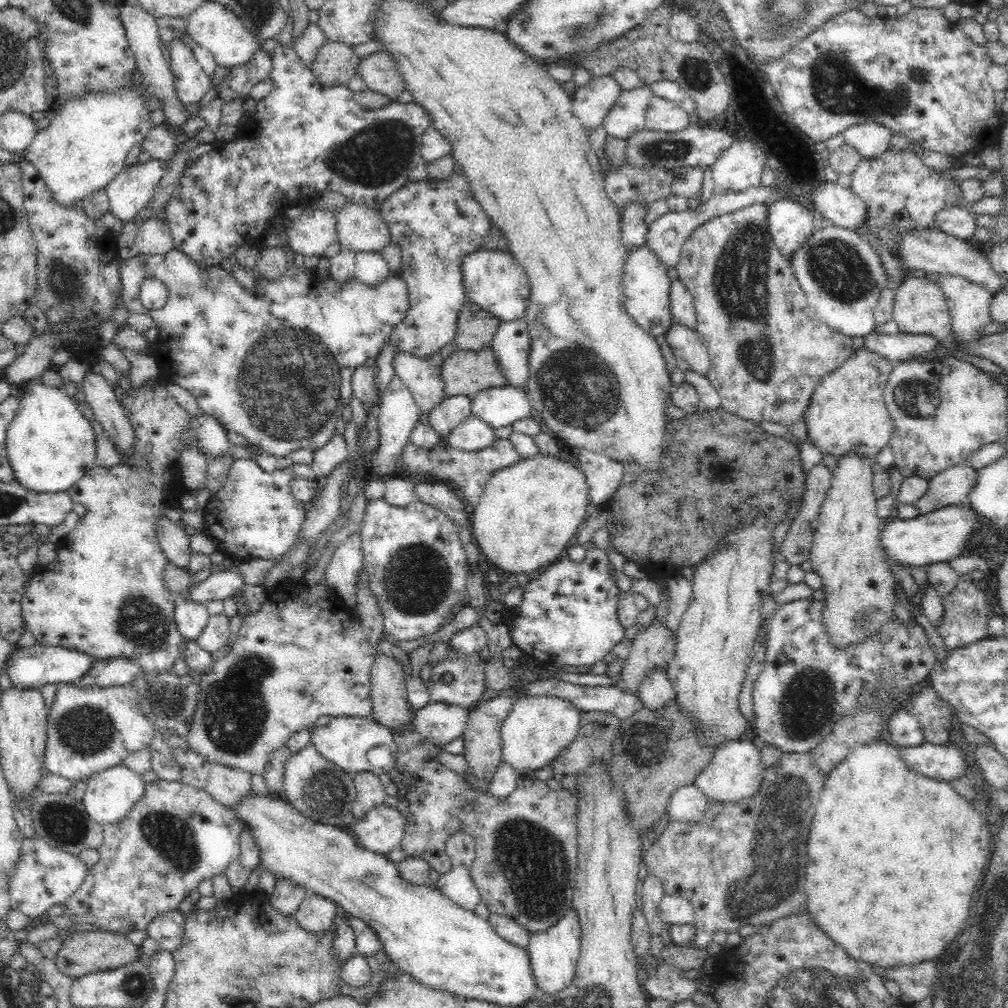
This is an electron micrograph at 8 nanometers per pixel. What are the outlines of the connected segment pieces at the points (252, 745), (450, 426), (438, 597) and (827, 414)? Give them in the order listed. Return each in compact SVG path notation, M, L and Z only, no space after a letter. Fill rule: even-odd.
M287 578L285 581L280 582L278 586L269 589L267 594L268 598L260 606L258 612L246 615L241 622L236 640L231 647L232 650L222 660L214 662L212 670L207 670L196 677L199 683L196 710L192 716L192 724L190 724L188 736L186 736L192 750L204 757L208 757L208 761L212 764L228 765L236 769L248 771L252 775L262 775L272 751L279 749L280 746L284 746L291 734L310 728L319 716L329 716L330 718L350 716L367 719L373 718L370 675L376 655L373 647L368 642L367 634L364 632L360 620L353 617L354 610L338 598L324 581L320 582L320 584L314 584L314 586L308 586L303 578L297 581L290 581Z
M463 394L446 397L424 417L442 438L471 415L471 398Z
M383 498L368 500L360 531L368 589L378 603L384 630L391 640L412 642L420 636L434 634L452 620L448 617L454 616L453 609L466 605L468 560L456 524L444 512L420 500L409 502L405 507L392 506ZM459 601L464 604L455 606Z
M865 347L856 349L836 370L823 376L804 411L810 442L821 450L842 458L853 452L876 459L876 454L889 444L895 428L885 403L884 387L894 363Z

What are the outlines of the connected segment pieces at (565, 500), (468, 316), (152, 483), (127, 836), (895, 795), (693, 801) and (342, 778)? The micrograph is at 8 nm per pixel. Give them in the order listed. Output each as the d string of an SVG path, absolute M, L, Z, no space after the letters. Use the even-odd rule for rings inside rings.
M543 454L522 458L492 473L478 504L470 509L473 542L498 570L534 576L568 549L568 542L586 520L588 495L584 473L570 460Z
M467 300L458 315L454 345L467 351L489 347L500 324L492 313Z
M142 384L140 388L131 388L125 393L124 398L120 402L126 417L130 419L134 434L136 435L136 456L138 465L130 465L130 463L120 463L115 466L105 468L95 464L88 472L87 477L80 478L67 490L71 496L72 502L80 503L88 508L88 512L81 517L76 527L67 537L62 538L58 542L58 557L53 562L46 566L36 567L30 578L30 583L27 585L26 593L21 601L22 616L27 628L32 632L35 642L46 646L62 646L64 648L73 648L80 651L96 660L109 660L112 658L123 657L134 661L143 672L160 672L172 669L174 662L181 659L181 650L186 639L180 634L176 621L174 620L175 601L173 593L165 586L165 568L169 562L161 547L159 546L158 538L156 537L156 520L162 518L165 508L170 508L164 503L164 498L168 496L168 482L172 482L172 474L170 472L174 468L174 462L178 462L180 453L182 452L183 442L181 442L181 434L187 425L189 414L178 405L176 399L171 395L166 386L162 384Z
M157 779L154 782L145 783L144 798L140 798L136 805L128 811L128 814L117 823L103 825L103 841L97 848L99 861L94 866L87 867L87 873L83 883L75 890L74 894L62 905L63 914L71 918L74 923L92 924L101 931L129 933L135 930L147 930L148 924L170 910L178 909L178 905L198 884L206 878L212 879L218 874L222 874L227 866L240 854L240 834L244 828L243 821L240 820L232 810L220 805L213 800L205 789L197 789L180 781L167 781Z
M887 738L878 742L857 745L840 764L837 764L827 774L824 788L820 792L820 803L816 806L816 814L814 814L814 822L812 822L810 838L808 838L808 872L806 872L805 880L806 910L812 915L816 924L837 945L840 945L850 958L867 962L871 967L896 968L935 960L957 943L956 938L958 941L963 938L964 934L960 932L970 914L970 904L972 904L972 894L976 892L976 884L985 872L992 831L993 829L976 812L972 803L959 796L948 781L937 781L910 770L903 758L899 757L897 747L892 745Z
M695 783L678 787L668 802L668 816L683 823L699 823L708 806L708 798Z
M310 741L287 760L282 797L304 816L317 823L338 826L340 820L351 812L357 796L352 775L324 758Z

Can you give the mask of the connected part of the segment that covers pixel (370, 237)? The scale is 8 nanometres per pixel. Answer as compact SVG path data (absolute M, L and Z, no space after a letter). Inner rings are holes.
M347 201L334 213L337 240L342 249L352 252L376 252L384 251L391 242L390 233L379 210L370 208L365 204L356 204Z

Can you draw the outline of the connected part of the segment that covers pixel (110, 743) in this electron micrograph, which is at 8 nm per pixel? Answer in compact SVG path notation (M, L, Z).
M59 682L56 688L47 718L44 774L60 774L72 782L86 780L101 770L122 765L131 752L147 748L155 736L153 724L142 714L140 696L131 683L84 690L73 683Z

